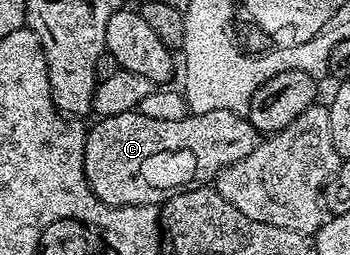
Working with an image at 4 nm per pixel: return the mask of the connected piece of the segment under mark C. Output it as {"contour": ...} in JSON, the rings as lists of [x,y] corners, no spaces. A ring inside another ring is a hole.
{"contour":[[[132,111],[99,117],[96,122],[95,126],[87,129],[83,144],[83,170],[93,195],[110,205],[155,205],[164,195],[204,188],[214,182],[222,169],[245,159],[245,155],[253,155],[261,140],[253,123],[244,114],[233,111],[191,113],[176,122],[151,119],[141,112]]]}

